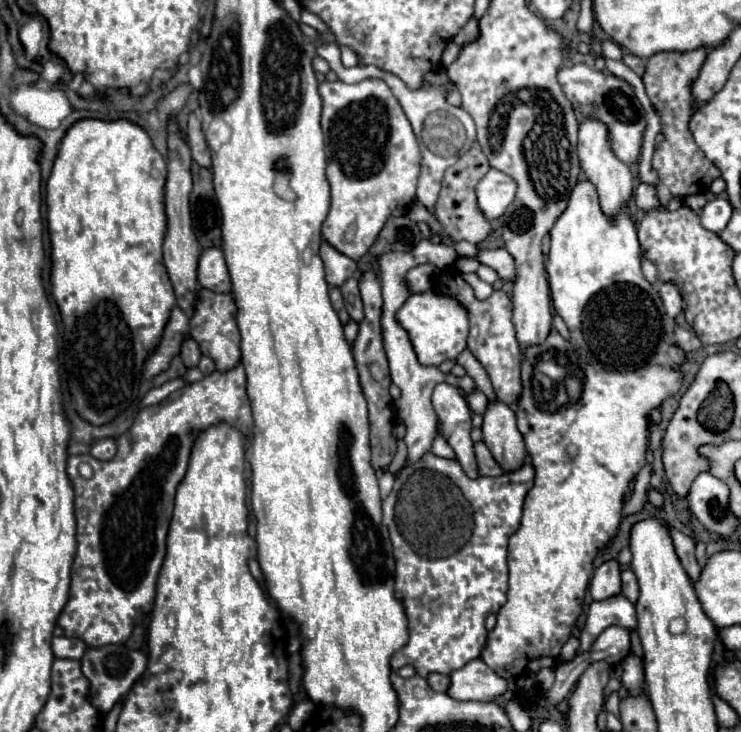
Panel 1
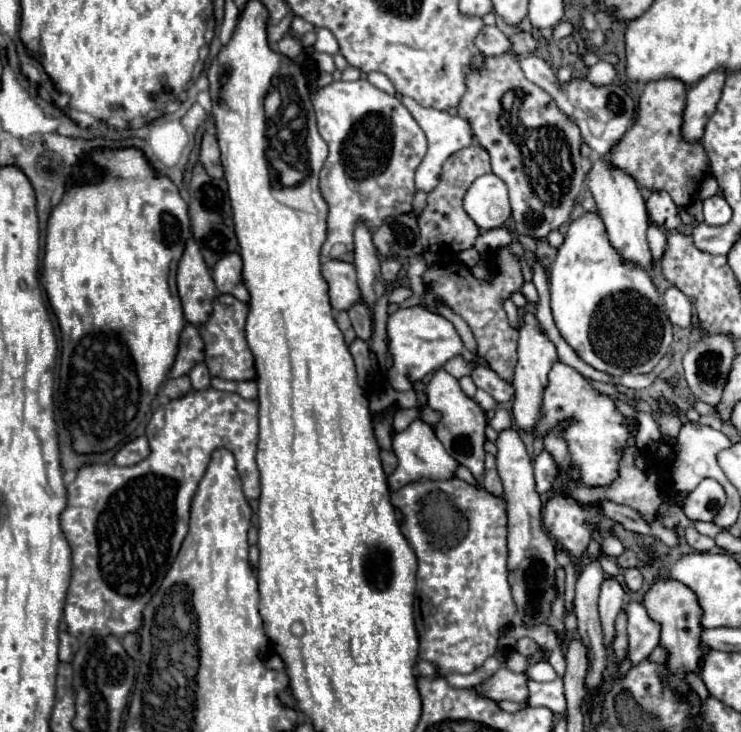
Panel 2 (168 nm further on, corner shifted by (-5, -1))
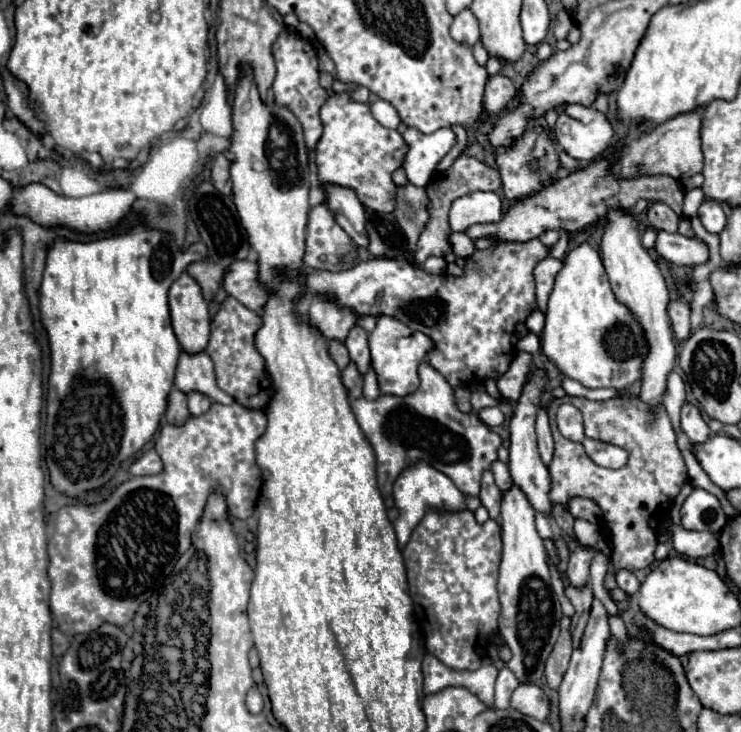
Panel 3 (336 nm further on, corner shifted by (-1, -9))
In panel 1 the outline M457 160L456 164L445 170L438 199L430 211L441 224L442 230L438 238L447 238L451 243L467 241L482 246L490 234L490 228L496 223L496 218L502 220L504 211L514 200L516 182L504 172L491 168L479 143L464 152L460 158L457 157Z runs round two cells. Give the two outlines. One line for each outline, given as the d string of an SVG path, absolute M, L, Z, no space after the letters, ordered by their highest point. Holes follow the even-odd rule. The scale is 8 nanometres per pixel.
M479 143L464 152L460 158L457 157L457 160L456 164L452 164L445 170L438 199L430 211L441 224L442 230L438 238L447 238L451 243L467 241L482 246L493 224L486 219L476 205L475 186L488 173L491 166Z
M490 167L488 173L475 186L476 205L491 224L502 220L504 211L516 195L514 179Z

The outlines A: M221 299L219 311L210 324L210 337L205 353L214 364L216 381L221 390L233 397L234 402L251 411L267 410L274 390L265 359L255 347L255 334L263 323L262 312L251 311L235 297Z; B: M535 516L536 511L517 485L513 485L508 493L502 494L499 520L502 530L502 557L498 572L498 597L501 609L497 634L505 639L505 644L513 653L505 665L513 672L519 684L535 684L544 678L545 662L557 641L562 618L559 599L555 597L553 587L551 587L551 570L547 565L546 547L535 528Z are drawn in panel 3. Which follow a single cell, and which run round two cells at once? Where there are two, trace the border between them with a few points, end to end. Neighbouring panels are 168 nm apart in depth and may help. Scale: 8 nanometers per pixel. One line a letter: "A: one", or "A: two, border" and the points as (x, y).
A: one
B: one

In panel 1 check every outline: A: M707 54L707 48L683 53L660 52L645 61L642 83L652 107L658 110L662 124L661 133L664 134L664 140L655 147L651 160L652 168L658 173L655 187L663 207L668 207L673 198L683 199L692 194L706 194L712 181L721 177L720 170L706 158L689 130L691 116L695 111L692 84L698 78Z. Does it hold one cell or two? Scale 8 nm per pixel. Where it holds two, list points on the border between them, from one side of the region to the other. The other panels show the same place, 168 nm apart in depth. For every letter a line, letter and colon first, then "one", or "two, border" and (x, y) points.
A: one

